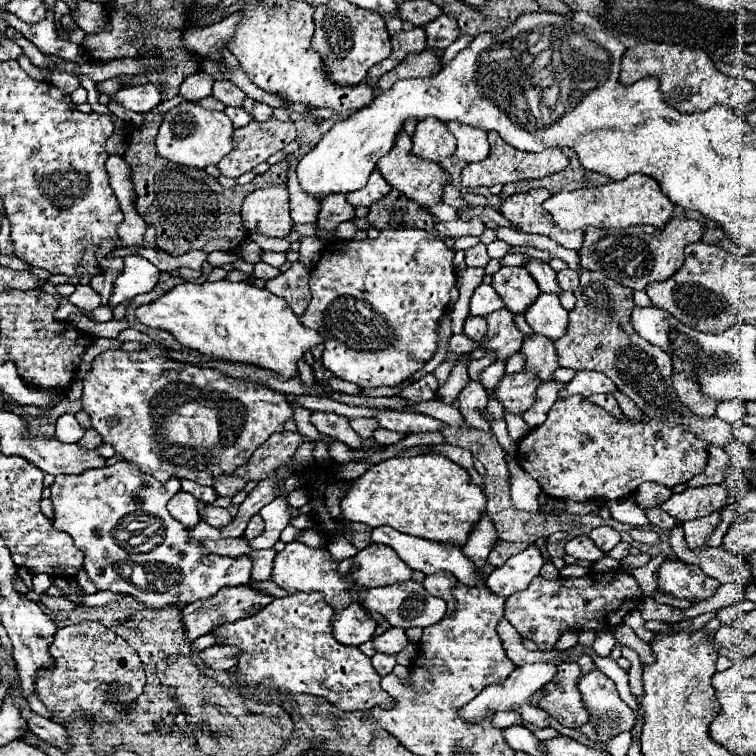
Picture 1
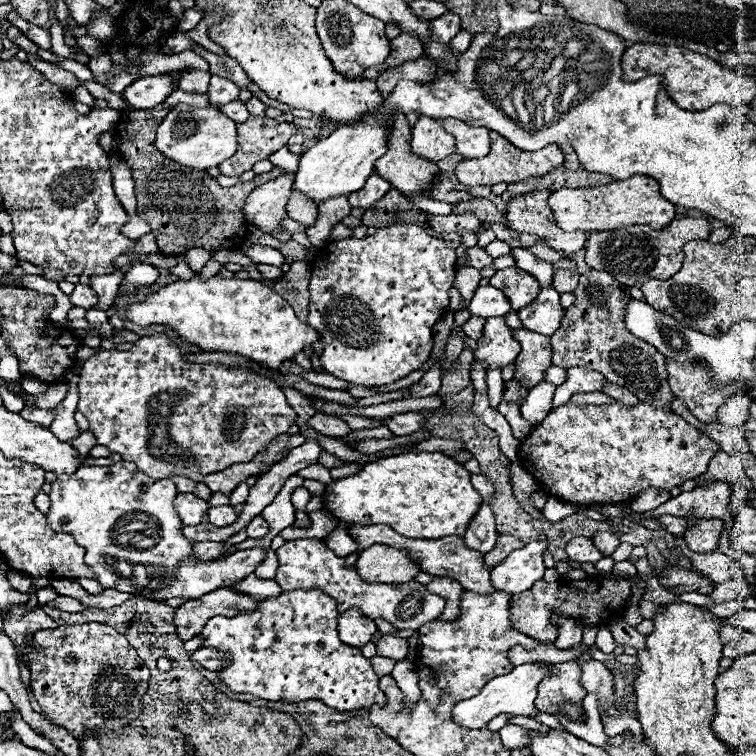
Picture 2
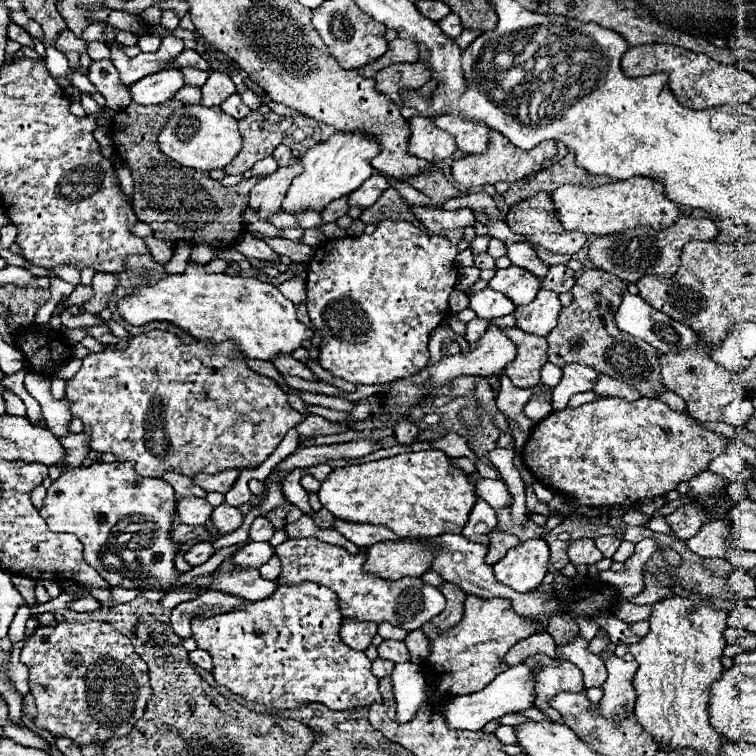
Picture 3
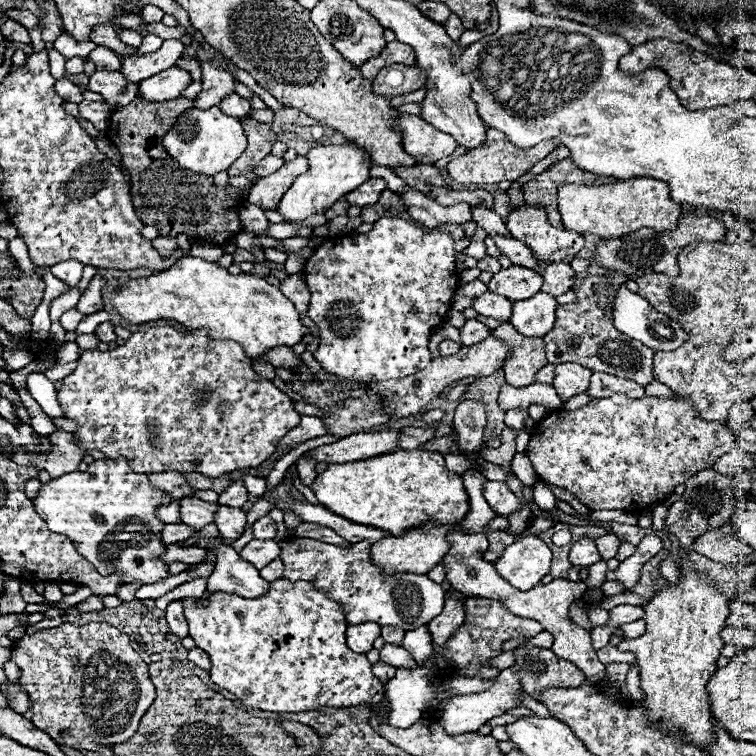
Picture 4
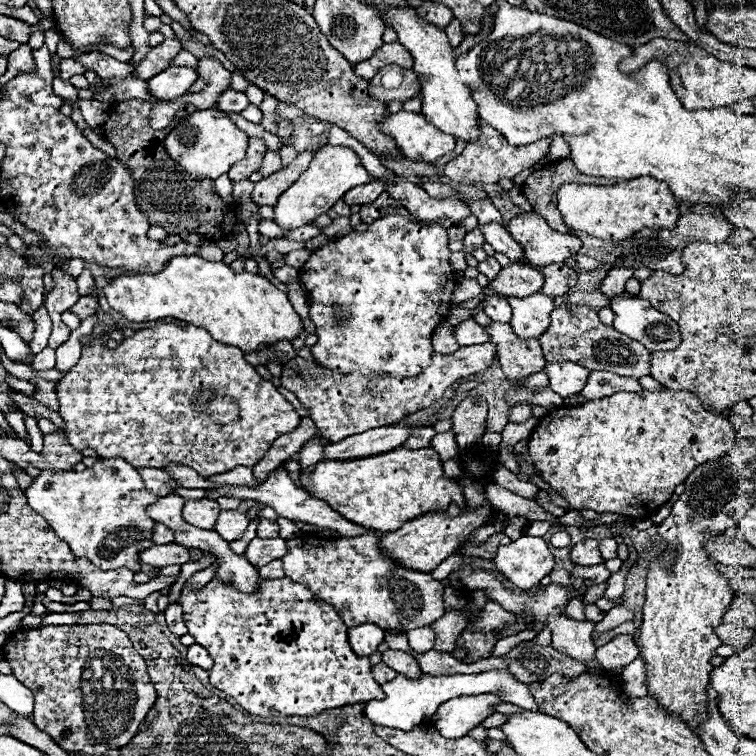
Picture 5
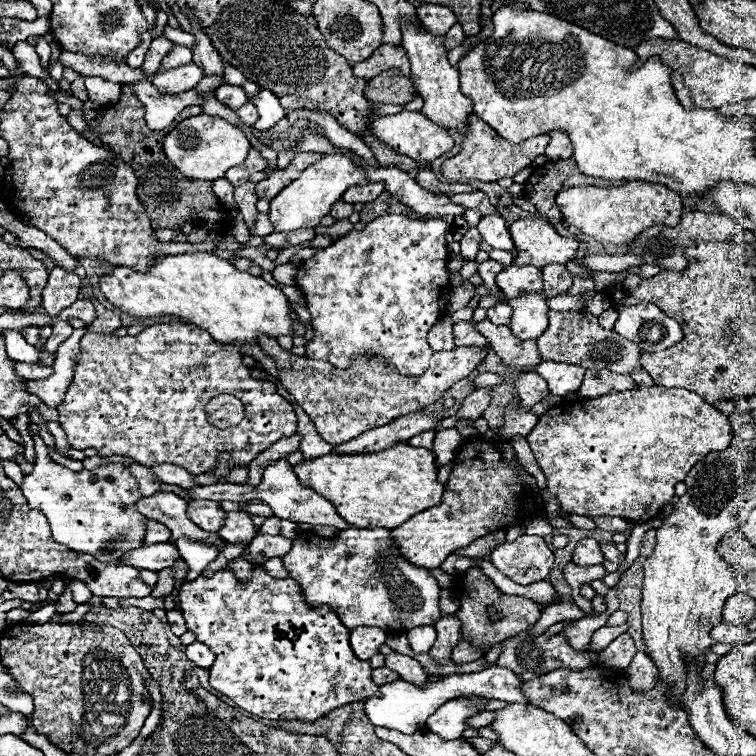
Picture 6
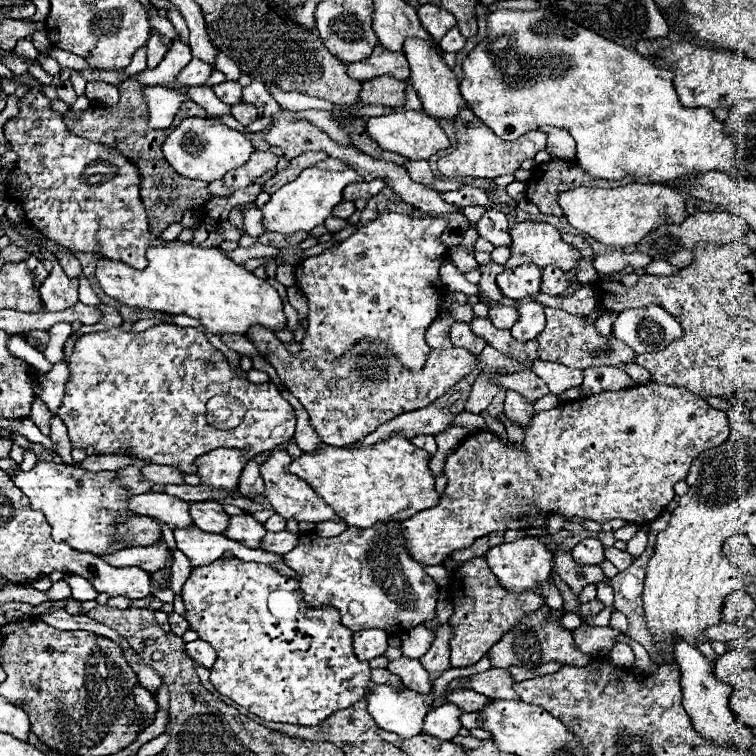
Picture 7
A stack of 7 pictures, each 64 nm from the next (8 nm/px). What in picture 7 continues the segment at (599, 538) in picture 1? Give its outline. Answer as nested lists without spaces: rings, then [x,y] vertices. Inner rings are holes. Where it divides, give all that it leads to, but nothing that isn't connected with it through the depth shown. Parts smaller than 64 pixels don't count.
[[[614,546],[610,548],[604,548],[604,554],[606,554],[606,560],[610,560],[618,570],[626,570],[630,564],[632,564],[632,556],[628,552],[622,552],[622,550],[616,550]]]

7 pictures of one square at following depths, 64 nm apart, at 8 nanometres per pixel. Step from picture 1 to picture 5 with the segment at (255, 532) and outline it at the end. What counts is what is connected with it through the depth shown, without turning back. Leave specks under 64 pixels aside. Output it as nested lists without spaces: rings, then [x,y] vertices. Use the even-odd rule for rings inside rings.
[[[260,518],[260,524],[258,524],[258,538],[276,538],[278,536],[278,522],[276,520],[266,520],[266,518]]]

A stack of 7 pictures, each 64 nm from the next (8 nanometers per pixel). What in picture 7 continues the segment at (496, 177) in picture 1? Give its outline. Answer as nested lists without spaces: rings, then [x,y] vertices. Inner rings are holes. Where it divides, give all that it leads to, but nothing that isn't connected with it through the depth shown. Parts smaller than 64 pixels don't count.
[[[470,108],[460,112],[460,116],[454,122],[454,130],[456,130],[456,138],[458,138],[456,150],[450,156],[444,156],[438,160],[440,174],[448,176],[448,178],[456,178],[456,176],[496,178],[496,176],[504,176],[504,174],[514,174],[524,160],[534,158],[540,150],[546,148],[546,138],[548,138],[544,132],[534,130],[534,132],[518,138],[516,142],[506,142],[506,140],[498,138],[496,134],[492,134],[492,130],[488,130],[488,126],[484,126],[484,122],[480,122],[480,118],[476,118]]]

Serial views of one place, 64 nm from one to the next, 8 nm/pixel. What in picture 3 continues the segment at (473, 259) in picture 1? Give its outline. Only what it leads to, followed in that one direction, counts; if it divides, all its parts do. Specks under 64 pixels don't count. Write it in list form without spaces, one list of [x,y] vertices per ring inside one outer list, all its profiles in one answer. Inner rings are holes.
[[[482,252],[482,254],[474,254],[474,266],[480,268],[480,270],[496,270],[494,262],[496,262],[496,260],[494,260],[492,256],[488,256],[486,252]]]

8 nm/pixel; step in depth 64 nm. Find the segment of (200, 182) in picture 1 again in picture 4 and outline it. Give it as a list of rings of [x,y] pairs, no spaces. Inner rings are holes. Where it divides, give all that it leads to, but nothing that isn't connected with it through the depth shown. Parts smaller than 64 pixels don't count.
[[[179,97],[166,102],[142,102],[136,98],[128,106],[112,112],[108,140],[118,148],[122,166],[130,172],[132,202],[144,224],[156,226],[160,236],[186,234],[196,242],[222,246],[242,230],[238,212],[246,202],[246,194],[234,186],[220,188],[212,182],[212,178],[180,168],[178,162],[164,152],[162,142],[156,140],[170,130],[184,110],[192,107],[193,101],[187,98]]]

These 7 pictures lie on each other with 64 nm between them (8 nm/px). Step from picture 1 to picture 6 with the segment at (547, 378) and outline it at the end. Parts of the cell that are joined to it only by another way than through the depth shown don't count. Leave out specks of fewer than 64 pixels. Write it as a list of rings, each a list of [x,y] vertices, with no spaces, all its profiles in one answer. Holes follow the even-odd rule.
[[[488,320],[476,324],[476,330],[490,340],[494,352],[514,372],[534,372],[542,362],[536,340],[520,340],[512,336],[508,326],[496,326]]]

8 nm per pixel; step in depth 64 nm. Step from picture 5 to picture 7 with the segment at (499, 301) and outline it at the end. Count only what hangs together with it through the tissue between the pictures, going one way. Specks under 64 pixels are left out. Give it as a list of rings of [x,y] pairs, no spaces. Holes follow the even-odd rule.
[[[496,304],[496,306],[490,308],[488,318],[490,318],[490,322],[492,322],[496,328],[510,330],[510,328],[514,326],[516,318],[518,318],[518,312],[516,312],[516,308],[512,308],[512,306],[500,306],[500,304]]]

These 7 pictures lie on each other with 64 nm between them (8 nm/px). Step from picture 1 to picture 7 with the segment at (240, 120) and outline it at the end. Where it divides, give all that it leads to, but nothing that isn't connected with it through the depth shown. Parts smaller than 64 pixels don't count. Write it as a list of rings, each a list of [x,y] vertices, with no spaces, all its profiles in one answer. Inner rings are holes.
[[[222,82],[222,84],[214,86],[212,90],[216,92],[216,96],[218,96],[222,102],[226,102],[226,104],[230,104],[230,106],[242,102],[242,86],[240,86],[238,82]]]

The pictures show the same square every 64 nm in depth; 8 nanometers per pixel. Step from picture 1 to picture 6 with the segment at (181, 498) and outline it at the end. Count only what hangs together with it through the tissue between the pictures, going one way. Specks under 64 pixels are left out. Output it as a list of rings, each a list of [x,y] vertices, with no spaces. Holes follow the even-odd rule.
[[[190,500],[186,514],[198,528],[216,532],[216,530],[220,530],[220,524],[222,524],[226,512],[214,500]]]

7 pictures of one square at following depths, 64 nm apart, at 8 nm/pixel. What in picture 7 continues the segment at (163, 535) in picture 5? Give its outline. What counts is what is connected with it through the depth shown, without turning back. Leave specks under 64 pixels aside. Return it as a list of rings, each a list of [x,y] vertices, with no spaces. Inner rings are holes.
[[[132,516],[118,522],[116,536],[128,542],[128,546],[152,546],[154,542],[162,540],[162,528],[144,516]]]

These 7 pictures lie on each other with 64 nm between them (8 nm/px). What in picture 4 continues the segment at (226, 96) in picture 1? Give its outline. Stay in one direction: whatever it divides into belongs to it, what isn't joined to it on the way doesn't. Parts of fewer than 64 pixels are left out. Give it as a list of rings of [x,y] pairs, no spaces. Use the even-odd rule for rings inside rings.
[[[202,64],[202,92],[194,100],[196,108],[218,106],[220,98],[226,98],[232,92],[234,92],[234,80],[228,72],[212,64]]]

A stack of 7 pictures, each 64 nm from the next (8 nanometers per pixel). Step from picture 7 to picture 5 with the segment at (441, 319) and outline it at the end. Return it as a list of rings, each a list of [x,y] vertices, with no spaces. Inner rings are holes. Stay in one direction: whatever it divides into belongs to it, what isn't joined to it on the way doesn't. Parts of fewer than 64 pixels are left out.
[[[444,322],[442,326],[436,328],[436,332],[432,334],[432,346],[434,346],[434,352],[438,354],[452,354],[456,352],[460,346],[456,344],[456,338],[450,334],[450,324]]]

